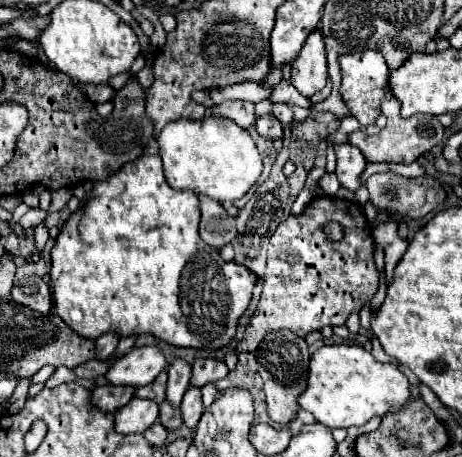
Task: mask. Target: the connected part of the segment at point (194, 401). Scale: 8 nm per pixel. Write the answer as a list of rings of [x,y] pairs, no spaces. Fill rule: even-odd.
[[[189,388],[183,396],[181,402],[181,416],[183,416],[183,424],[191,430],[195,430],[199,418],[203,414],[203,402],[201,402],[201,390],[193,390]]]

